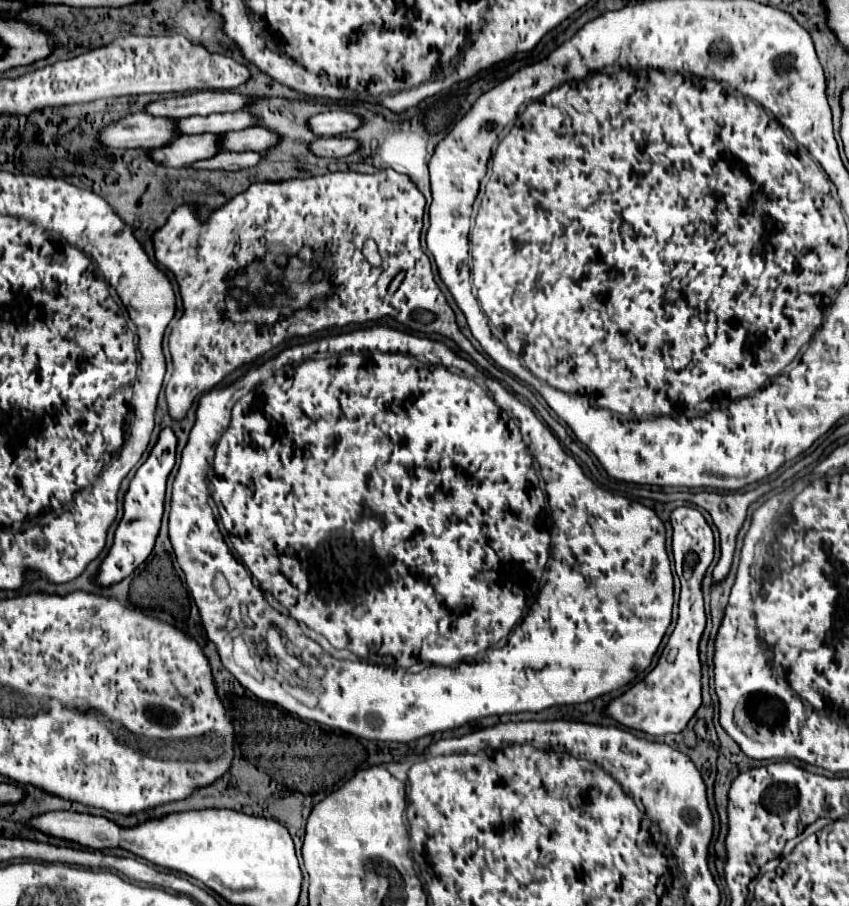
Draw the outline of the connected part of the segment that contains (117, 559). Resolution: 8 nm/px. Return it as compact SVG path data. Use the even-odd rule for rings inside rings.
M163 428L149 458L145 460L145 464L141 464L141 468L137 470L137 474L133 476L133 480L129 484L129 490L127 490L125 502L123 502L123 518L115 530L115 542L95 576L95 586L107 588L107 586L121 582L139 564L143 564L149 558L155 538L159 534L159 526L161 526L165 484L167 484L167 476L175 464L175 446L177 446L177 438L175 438L173 430Z

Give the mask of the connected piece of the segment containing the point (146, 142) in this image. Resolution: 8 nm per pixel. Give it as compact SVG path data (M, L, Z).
M147 112L129 114L101 130L101 142L115 148L163 148L177 136L175 118L155 118Z

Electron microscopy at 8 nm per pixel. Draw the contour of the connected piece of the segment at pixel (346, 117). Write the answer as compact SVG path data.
M331 110L325 114L317 114L309 120L309 126L319 136L341 136L341 134L353 134L363 124L363 118L351 112L343 110Z

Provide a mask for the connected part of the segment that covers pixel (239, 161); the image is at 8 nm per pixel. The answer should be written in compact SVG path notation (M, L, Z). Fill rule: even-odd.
M219 152L215 158L195 162L193 168L207 168L207 170L243 170L255 168L263 160L259 152Z

